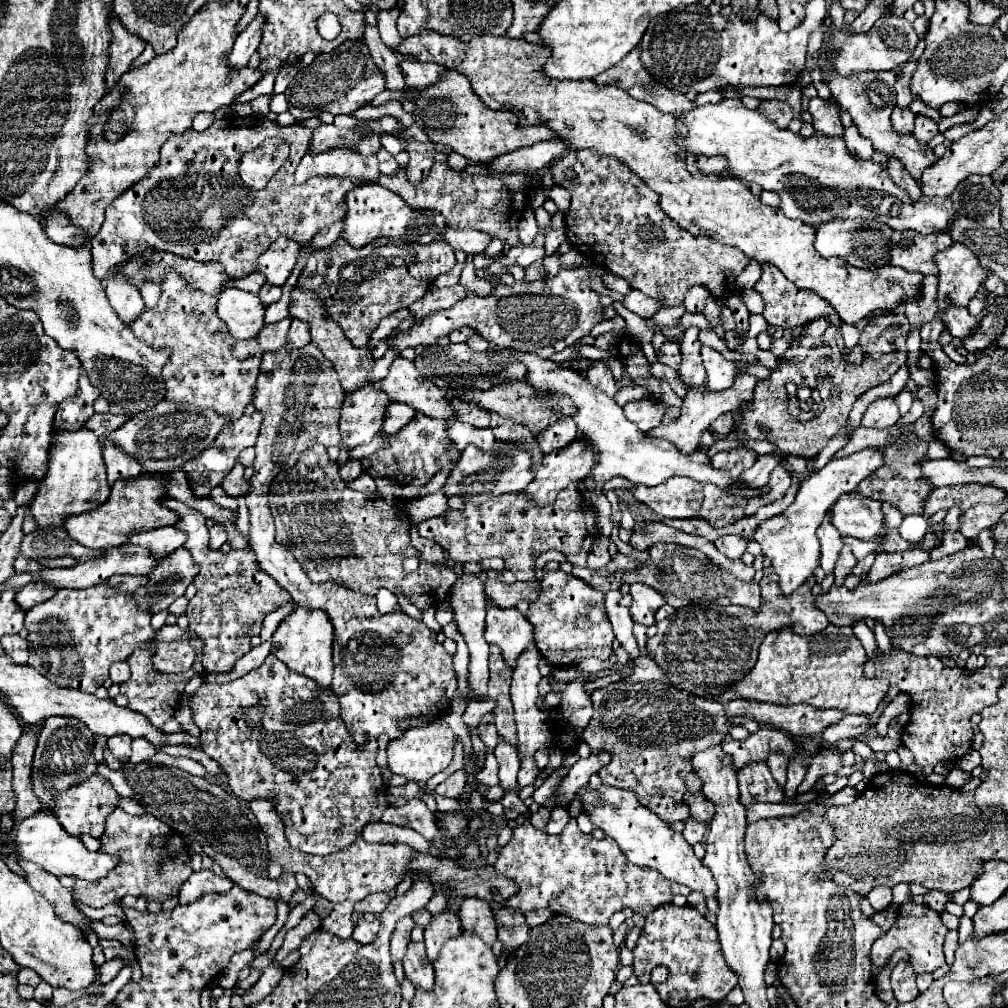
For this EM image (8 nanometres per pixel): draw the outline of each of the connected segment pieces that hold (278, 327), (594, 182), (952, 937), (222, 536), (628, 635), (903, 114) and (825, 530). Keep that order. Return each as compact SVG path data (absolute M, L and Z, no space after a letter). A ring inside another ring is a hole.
M288 315L288 317L284 317L278 323L264 325L264 329L258 335L258 343L260 343L262 351L276 351L276 349L280 349L282 343L286 343L286 333L290 329L290 323L292 323L292 317Z
M570 151L560 161L554 161L550 169L554 173L554 181L566 187L572 195L570 213L566 215L566 235L572 247L576 247L594 265L604 265L608 271L626 279L634 289L642 291L644 295L664 295L670 307L682 305L684 293L692 285L706 287L710 295L718 299L740 295L736 277L748 265L748 257L742 255L742 251L738 251L736 247L712 241L708 235L690 235L688 231L682 231L682 227L678 227L678 223L674 223L674 219L670 219L662 211L658 193L650 191L650 187L646 187L646 183L642 183L642 179L638 179L638 175L634 175L620 159L614 159L610 155L598 155L596 151ZM568 169L574 169L574 179L566 179Z
M948 931L946 941L944 941L944 953L946 953L946 963L952 965L954 961L954 951L958 947L958 931Z
M214 523L210 527L210 547L222 547L226 541L228 541L228 535L222 523Z
M618 589L606 593L608 619L610 619L612 627L614 627L614 633L616 633L618 643L626 649L626 653L628 653L632 659L636 659L636 657L640 655L640 649L638 649L638 641L636 641L634 631L632 631L634 621L632 621L632 617L630 617L628 609L624 609L624 607L618 605L618 599L620 599L620 597L622 597L622 593L620 593Z
M894 107L892 111L892 123L898 131L902 133L912 133L912 127L914 127L914 113L906 107L906 109L900 109L900 107Z
M830 511L826 515L826 519L822 521L822 525L818 527L818 539L822 545L822 557L820 557L820 567L826 573L834 571L834 563L838 559L838 553L842 549L842 535L838 533L838 529L830 523Z

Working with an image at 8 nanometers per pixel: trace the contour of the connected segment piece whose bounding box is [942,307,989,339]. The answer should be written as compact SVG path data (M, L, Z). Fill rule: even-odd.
M946 307L946 311L942 313L942 319L946 323L948 333L954 339L962 339L970 335L970 329L979 323L988 312L988 309L984 308L978 317L972 317L966 307Z

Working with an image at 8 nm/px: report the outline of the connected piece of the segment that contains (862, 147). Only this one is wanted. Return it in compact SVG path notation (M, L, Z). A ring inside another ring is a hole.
M854 123L844 129L844 141L846 141L848 151L854 153L854 155L858 155L858 157L862 157L862 159L870 159L872 153L874 153L872 143L866 137L858 135L858 129L854 127Z

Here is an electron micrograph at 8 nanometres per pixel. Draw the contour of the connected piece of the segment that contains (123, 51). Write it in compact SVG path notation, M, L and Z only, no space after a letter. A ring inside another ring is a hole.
M116 17L110 21L110 29L112 29L114 39L110 45L110 63L108 63L108 71L106 71L108 91L114 89L114 83L118 83L118 79L132 69L132 61L146 47L144 41L132 33L128 33Z

